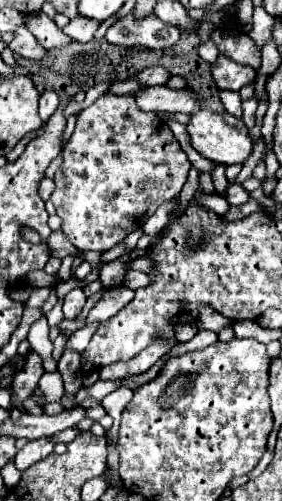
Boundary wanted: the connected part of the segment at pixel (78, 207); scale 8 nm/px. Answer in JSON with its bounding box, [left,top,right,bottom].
[52,94,190,252]

